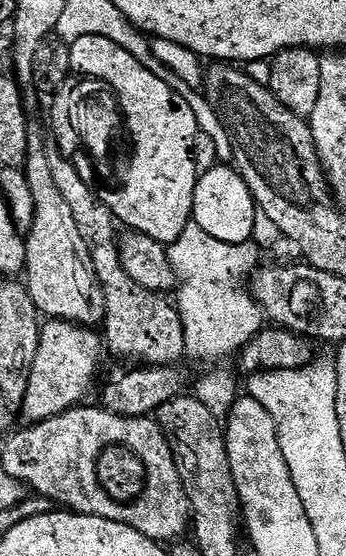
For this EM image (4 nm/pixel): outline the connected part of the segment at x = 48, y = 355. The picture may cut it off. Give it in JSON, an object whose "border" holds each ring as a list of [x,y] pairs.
{"border":[[[48,320],[43,323],[41,332],[40,332],[40,343],[38,344],[38,356],[34,356],[34,368],[30,372],[30,384],[26,388],[26,400],[24,401],[24,412],[22,415],[23,421],[25,423],[31,424],[34,422],[45,422],[46,420],[50,420],[54,416],[58,416],[59,414],[65,414],[67,410],[71,410],[83,403],[85,401],[84,398],[88,393],[92,390],[92,385],[96,382],[96,373],[100,370],[100,346],[102,350],[102,338],[99,333],[91,334],[91,329],[85,328],[83,325],[70,322],[67,320]]]}

